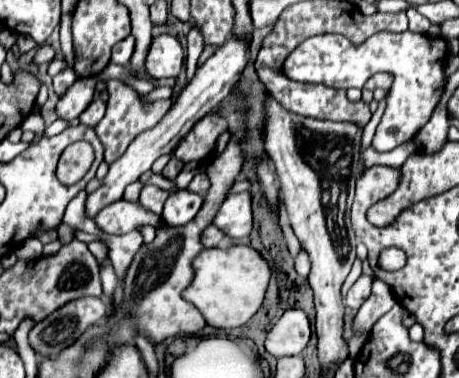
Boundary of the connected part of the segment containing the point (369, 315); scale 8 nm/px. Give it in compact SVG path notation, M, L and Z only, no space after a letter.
M375 280L373 282L373 292L371 296L363 302L363 306L359 308L357 316L355 316L355 332L363 332L369 334L373 324L387 314L393 306L395 306L395 296L389 284L385 284L383 280Z

